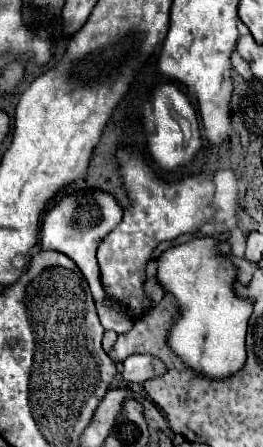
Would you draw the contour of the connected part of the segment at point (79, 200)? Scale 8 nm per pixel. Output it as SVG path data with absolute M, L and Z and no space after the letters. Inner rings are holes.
M82 188L76 190L70 196L62 196L54 200L46 214L42 216L42 226L40 226L40 248L42 250L56 250L66 254L76 262L80 272L90 284L92 296L96 304L112 304L112 300L106 296L106 290L100 282L100 266L96 262L96 248L104 240L106 234L110 234L124 218L124 208L120 202L98 188Z

